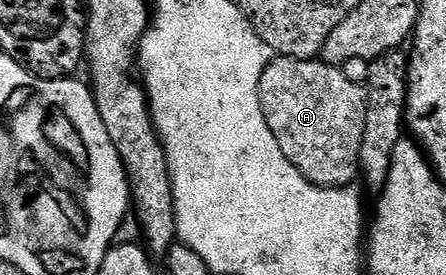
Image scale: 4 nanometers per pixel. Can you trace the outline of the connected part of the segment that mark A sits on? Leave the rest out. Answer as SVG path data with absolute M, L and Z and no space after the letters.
M276 56L262 74L260 83L262 114L282 146L282 154L306 177L320 188L342 188L357 179L360 170L362 133L366 130L367 90L365 85L350 82L340 66L325 64L323 59L299 60L293 56Z

